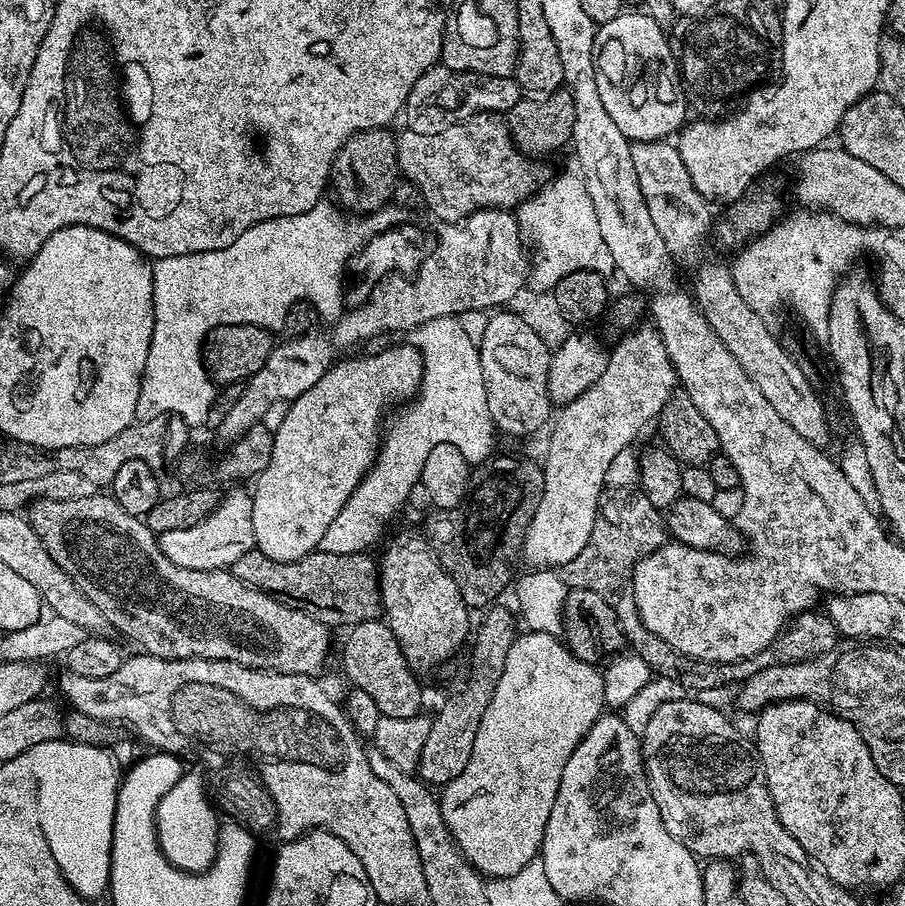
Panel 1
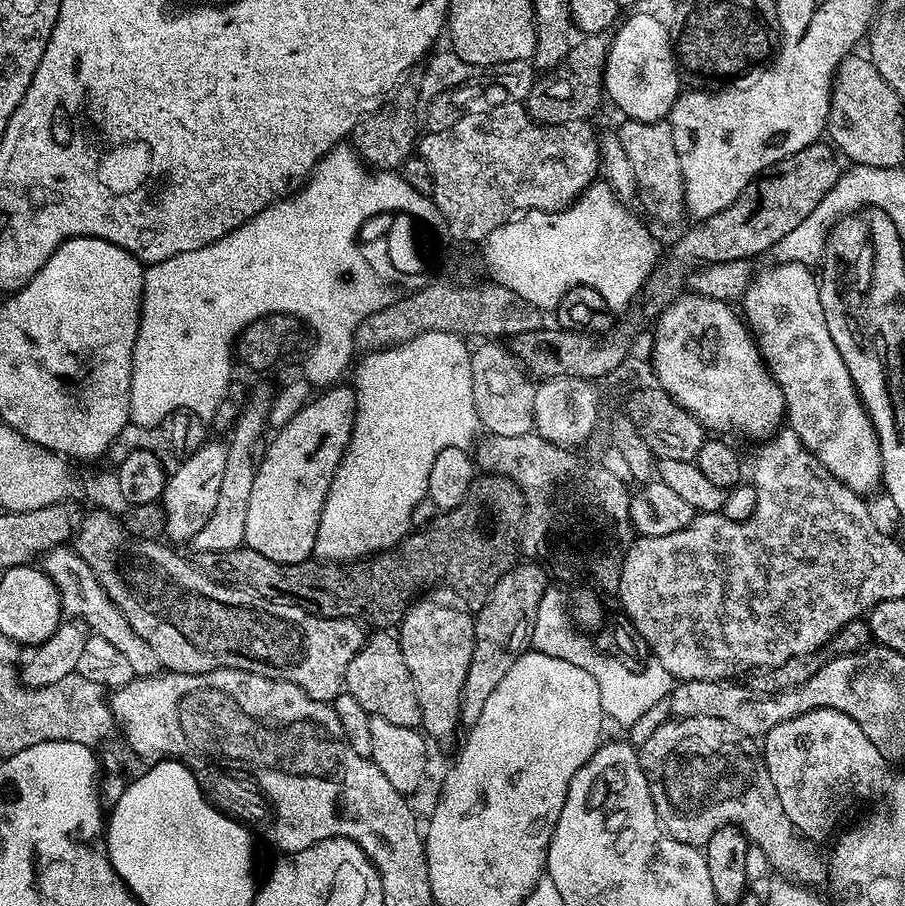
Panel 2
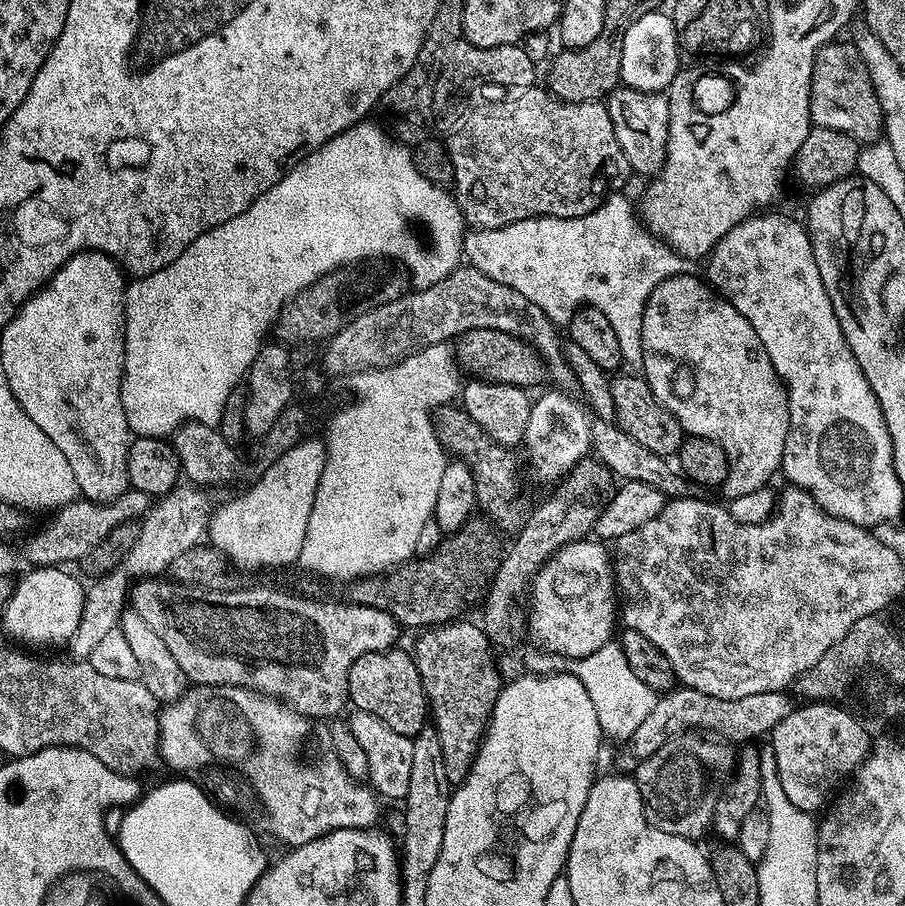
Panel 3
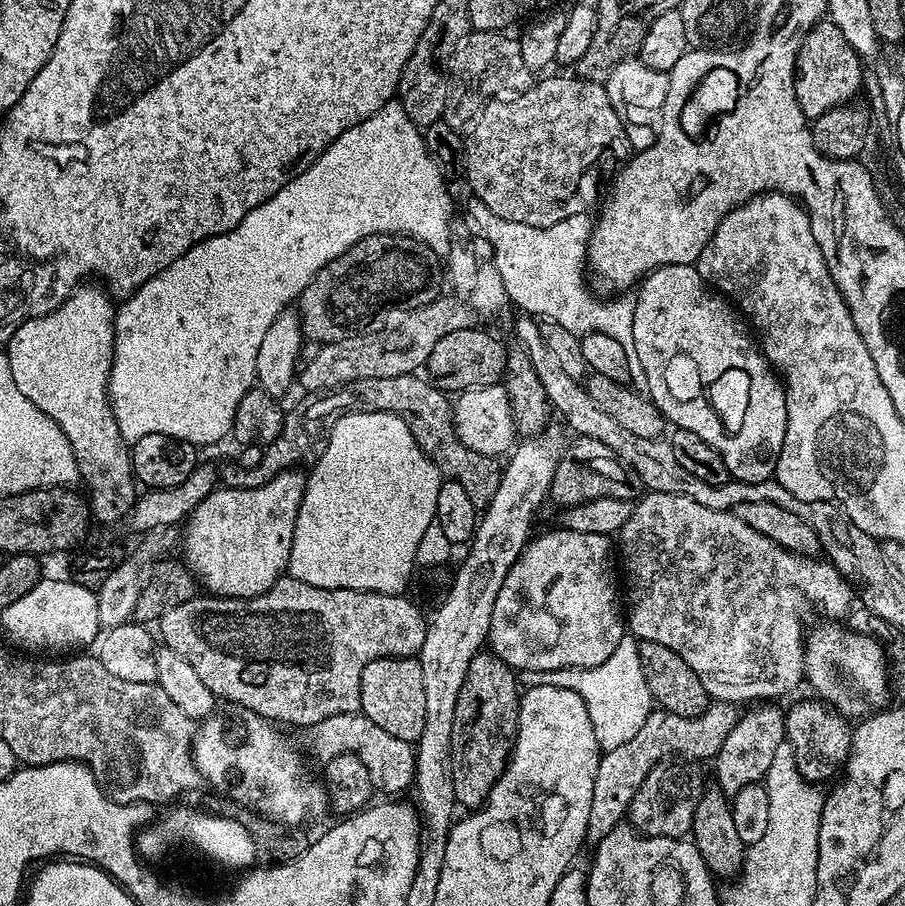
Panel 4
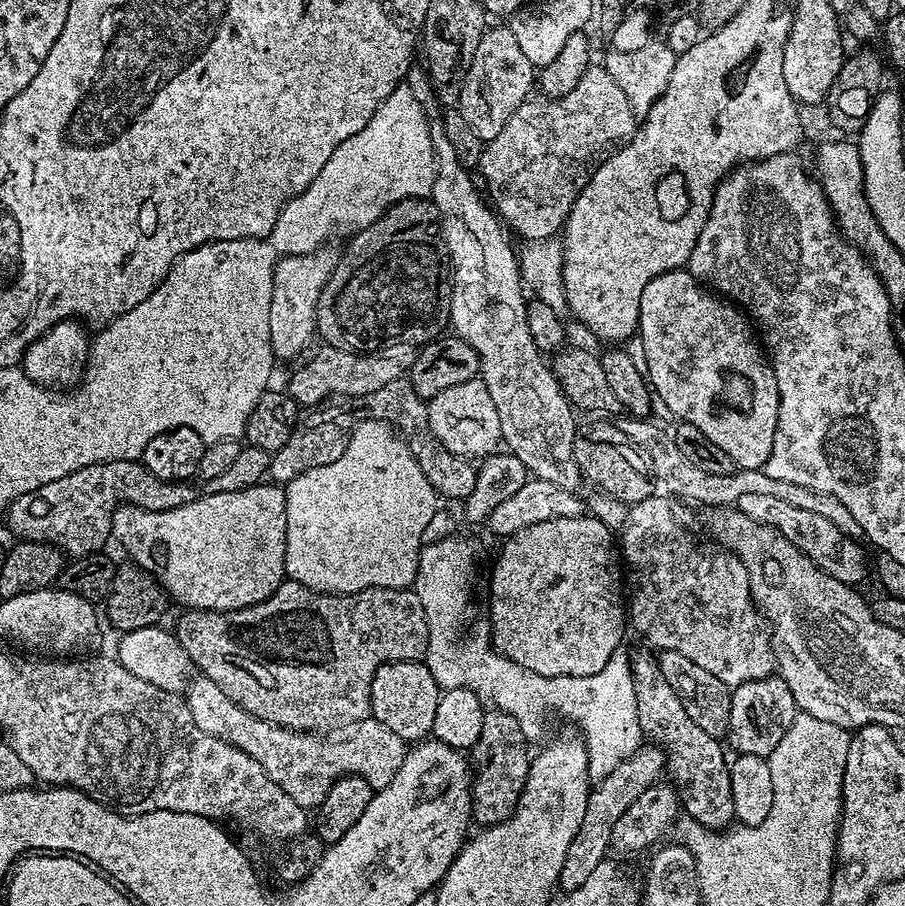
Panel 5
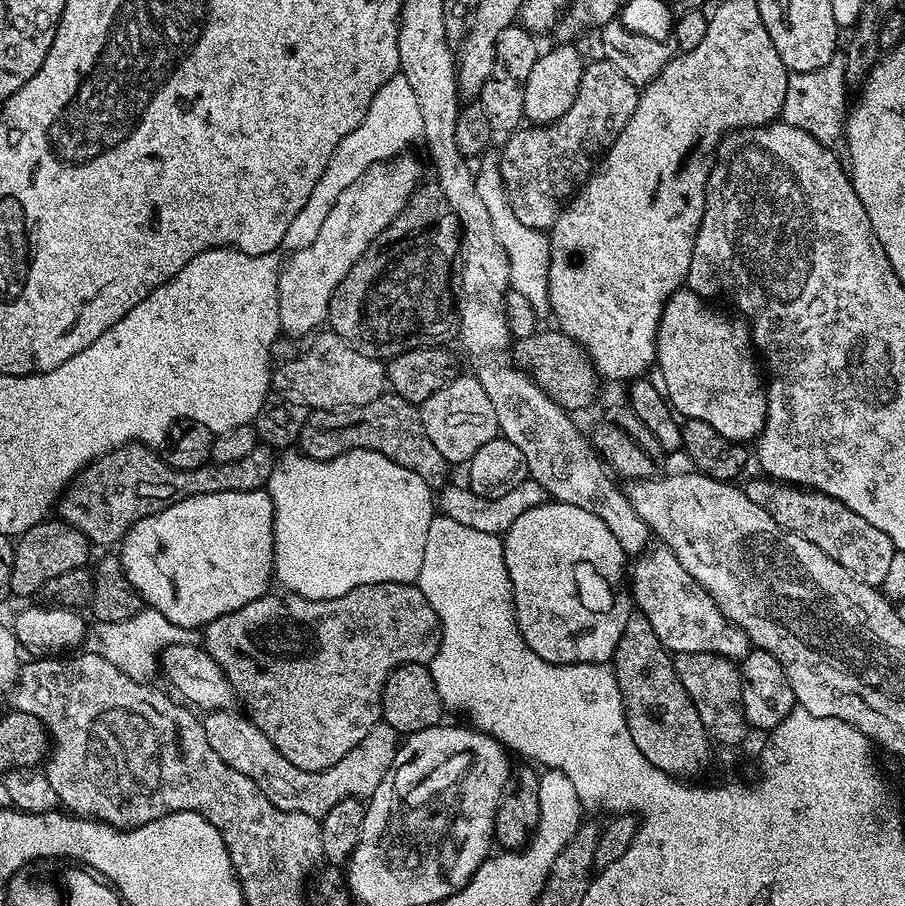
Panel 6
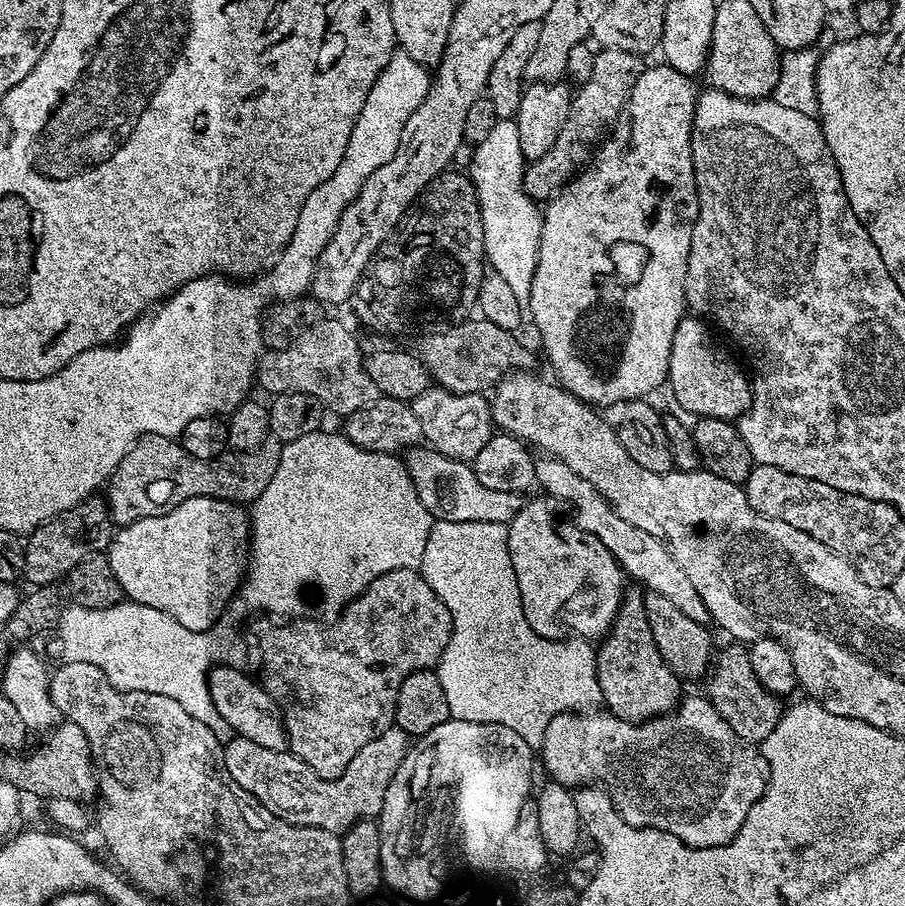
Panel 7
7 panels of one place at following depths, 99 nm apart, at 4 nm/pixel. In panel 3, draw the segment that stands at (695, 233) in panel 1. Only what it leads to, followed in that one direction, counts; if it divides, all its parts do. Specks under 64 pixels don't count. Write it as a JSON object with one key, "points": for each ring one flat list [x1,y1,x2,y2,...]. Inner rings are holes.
{"points":[[618,86,606,97,610,122,614,122,614,134,620,147,623,163,628,163,645,178,659,173,664,165,668,149,668,123,670,106,667,95,658,92,639,92,633,88]]}

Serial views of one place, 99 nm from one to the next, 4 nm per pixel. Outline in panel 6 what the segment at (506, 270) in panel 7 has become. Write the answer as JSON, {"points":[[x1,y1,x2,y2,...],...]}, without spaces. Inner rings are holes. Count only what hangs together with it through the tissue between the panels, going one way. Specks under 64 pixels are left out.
{"points":[[485,155,479,164,474,172,478,198,482,198,486,211,490,213,494,235,498,238,498,242,502,242,502,250,506,250,506,258,510,268,511,291,522,294,522,298,526,298,526,302,530,302,530,306,537,314,547,313,549,311,550,250,552,249,549,233,539,228,522,226,522,222,518,222,518,214,514,214,508,201,508,192,504,189,504,180,500,176,500,166,495,155]]}

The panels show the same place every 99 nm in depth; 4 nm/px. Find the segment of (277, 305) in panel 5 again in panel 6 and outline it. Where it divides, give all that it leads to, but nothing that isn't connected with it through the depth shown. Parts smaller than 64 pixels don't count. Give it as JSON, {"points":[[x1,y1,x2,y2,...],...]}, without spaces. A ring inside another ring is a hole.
{"points":[[401,154,391,160,382,160,350,182,350,186,338,194,338,202,330,206,330,214,326,214,318,238,314,238,310,246,295,249,292,257,281,263,278,318,280,331,285,337,315,333,327,321,330,298,334,290,338,290,338,282,350,274,350,266,354,266,354,262,366,254,370,242,374,242,374,238,398,218,413,192,420,187,424,168,419,158,412,155]]}

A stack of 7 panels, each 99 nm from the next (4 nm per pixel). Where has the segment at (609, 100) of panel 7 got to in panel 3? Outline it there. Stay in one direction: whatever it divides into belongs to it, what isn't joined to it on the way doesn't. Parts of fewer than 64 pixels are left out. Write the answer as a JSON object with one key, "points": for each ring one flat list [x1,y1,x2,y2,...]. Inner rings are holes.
{"points":[[533,86,524,89,518,98,507,99,501,103,487,105,484,108,476,108,467,113,468,121,457,130,456,136,447,137,446,147,452,163,454,176,451,187,462,214,464,215,465,225,473,229,480,228,500,228,506,227,510,223,516,223,522,219,534,219,536,217,550,216,554,219,576,219,579,216,590,214,605,200,605,194,613,191,612,172,608,169,608,164,621,159,620,147,614,134,614,122,610,122,607,103,599,100,590,102,578,102,577,104,567,104,564,100,557,100,550,95,543,87]]}

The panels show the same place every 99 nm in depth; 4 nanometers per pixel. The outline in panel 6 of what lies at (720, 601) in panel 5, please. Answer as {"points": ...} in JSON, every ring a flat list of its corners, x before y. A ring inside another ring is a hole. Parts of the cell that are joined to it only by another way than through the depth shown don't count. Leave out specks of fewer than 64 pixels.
{"points":[[652,546,635,557,630,568,630,596,639,615,650,622,654,634,669,653,716,652,733,662,743,661,750,651,748,635,725,620,710,594,678,562,671,550]]}

